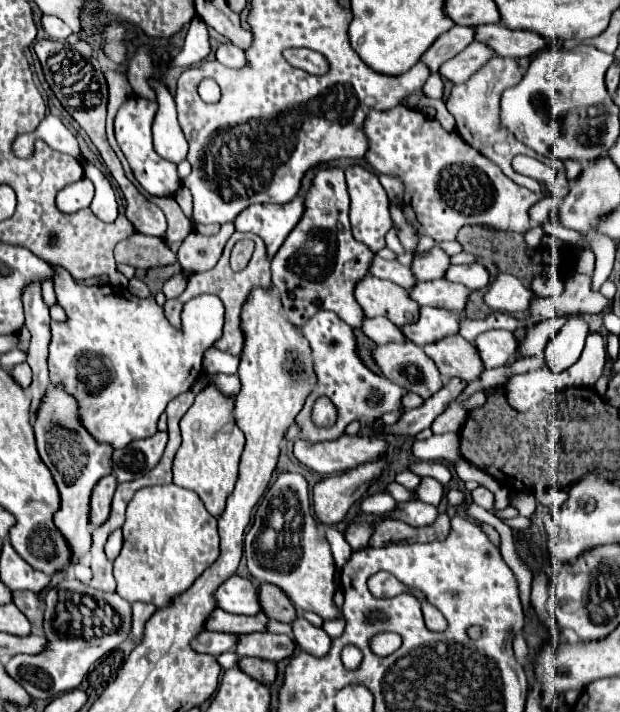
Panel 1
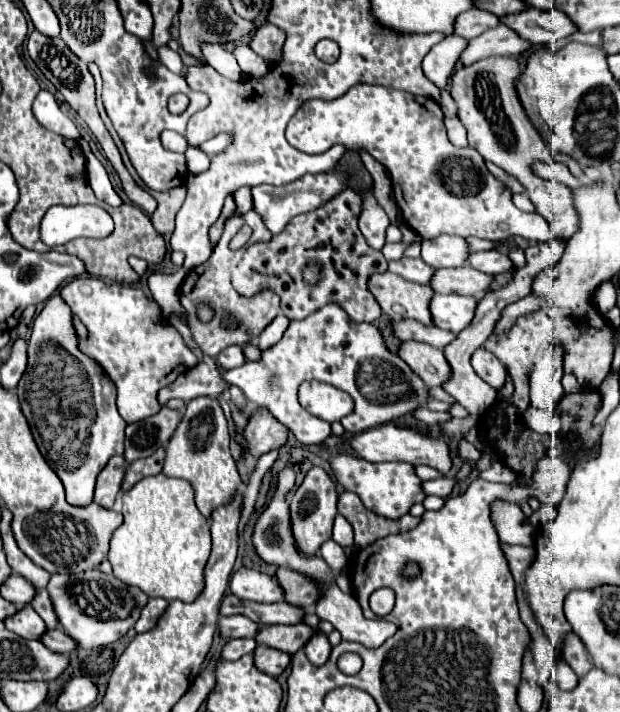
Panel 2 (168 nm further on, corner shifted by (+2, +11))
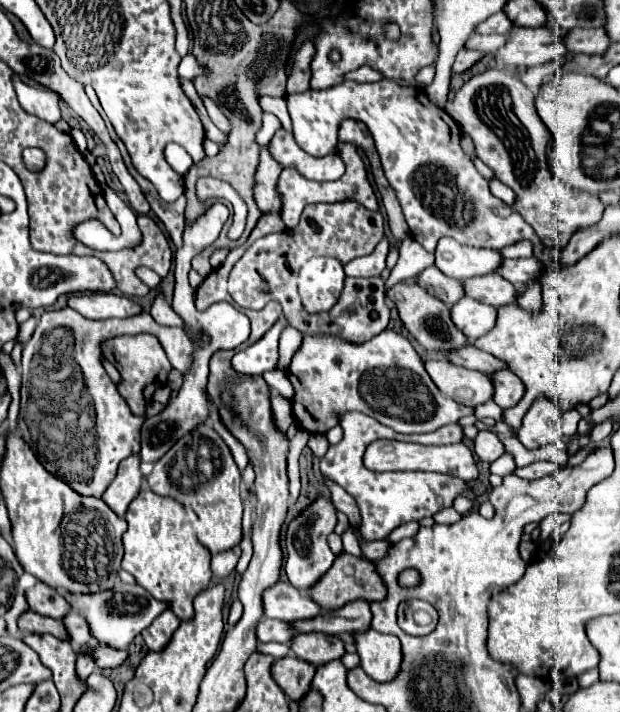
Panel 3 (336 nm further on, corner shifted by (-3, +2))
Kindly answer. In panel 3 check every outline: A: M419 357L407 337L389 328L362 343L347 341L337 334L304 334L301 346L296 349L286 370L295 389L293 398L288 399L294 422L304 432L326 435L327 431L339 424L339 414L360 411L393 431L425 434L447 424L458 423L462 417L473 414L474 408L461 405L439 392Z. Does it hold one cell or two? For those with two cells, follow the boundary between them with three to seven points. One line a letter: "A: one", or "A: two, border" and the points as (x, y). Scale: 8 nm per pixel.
A: one

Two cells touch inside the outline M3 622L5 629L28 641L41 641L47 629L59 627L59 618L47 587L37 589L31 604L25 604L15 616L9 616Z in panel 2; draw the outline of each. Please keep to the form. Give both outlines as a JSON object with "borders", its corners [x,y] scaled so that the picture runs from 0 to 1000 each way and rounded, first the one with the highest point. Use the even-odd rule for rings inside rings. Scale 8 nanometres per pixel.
{"borders":[[[[76,824],[60,827],[58,838],[53,838],[50,846],[50,854],[61,861],[66,871],[71,871],[76,883],[95,881],[95,868]]],[[[40,848],[24,865],[15,865],[5,874],[8,883],[45,900],[66,900],[68,892],[76,888],[71,871],[50,854],[50,848]]]]}

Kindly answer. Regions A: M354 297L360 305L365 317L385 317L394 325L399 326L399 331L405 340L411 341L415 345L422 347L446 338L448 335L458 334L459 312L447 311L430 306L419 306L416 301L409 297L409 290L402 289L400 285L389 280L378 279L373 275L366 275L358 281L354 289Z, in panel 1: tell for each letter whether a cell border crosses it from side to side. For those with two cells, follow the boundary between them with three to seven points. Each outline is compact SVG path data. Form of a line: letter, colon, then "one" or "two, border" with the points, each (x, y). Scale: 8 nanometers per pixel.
A: two, border (419, 306), (418, 317), (413, 322), (407, 322), (399, 326)

